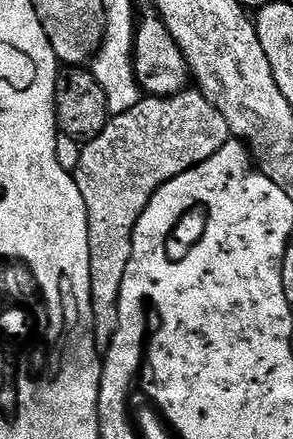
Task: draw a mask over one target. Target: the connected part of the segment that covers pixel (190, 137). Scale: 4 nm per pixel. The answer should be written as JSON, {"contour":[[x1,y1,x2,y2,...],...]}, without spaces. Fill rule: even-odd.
{"contour":[[197,90,178,92,174,96,151,96,142,98,126,113,110,116,104,130,95,140,85,141,78,165,72,168,76,186,86,207,88,226,88,250,90,251,90,305,104,311,106,333,113,333,118,325,118,303,120,286,124,282,124,270,132,258,132,234,140,214,148,206,152,194,160,190,172,178,192,170,200,162,212,158,216,150,231,139,228,122,214,105,206,101,205,95]]}

